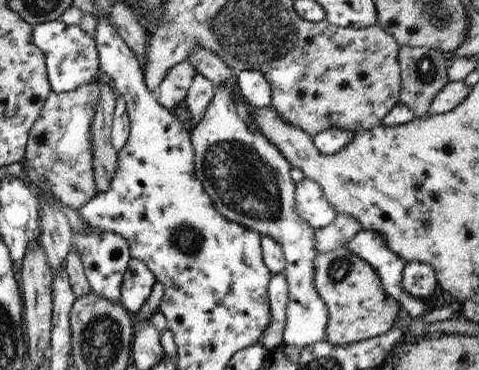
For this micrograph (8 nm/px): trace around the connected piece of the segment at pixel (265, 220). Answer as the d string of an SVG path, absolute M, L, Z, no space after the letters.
M216 86L213 96L204 110L204 115L189 131L192 144L192 159L195 176L202 184L203 190L215 205L216 211L222 217L234 223L242 223L261 235L267 235L280 244L285 262L283 274L287 283L288 301L283 305L286 310L284 329L282 330L283 343L304 347L323 339L327 322L327 309L324 302L314 291L313 257L317 255L313 244L315 229L302 221L294 209L295 183L290 178L290 165L282 157L282 152L276 145L269 142L266 136L253 124L251 113L240 100L233 100L231 91L226 86Z

